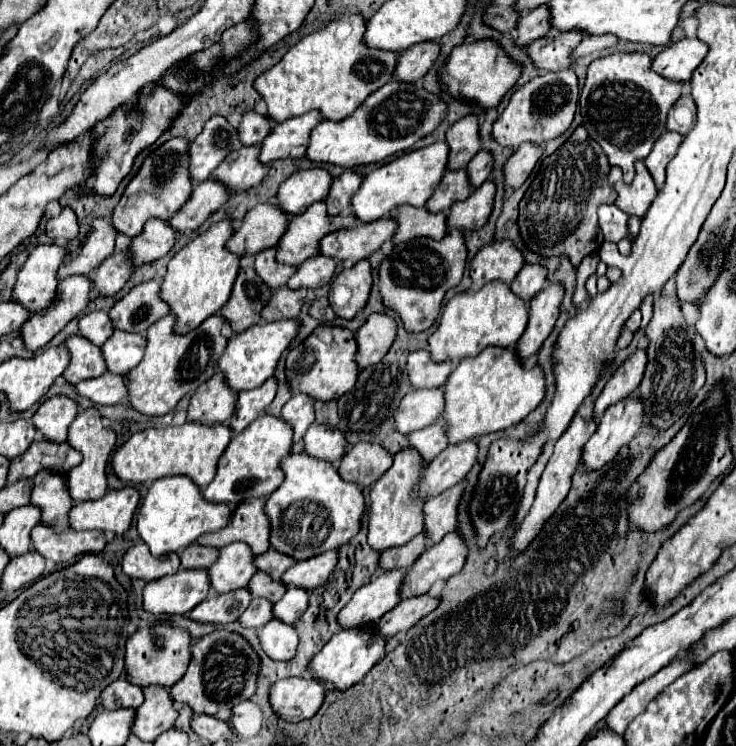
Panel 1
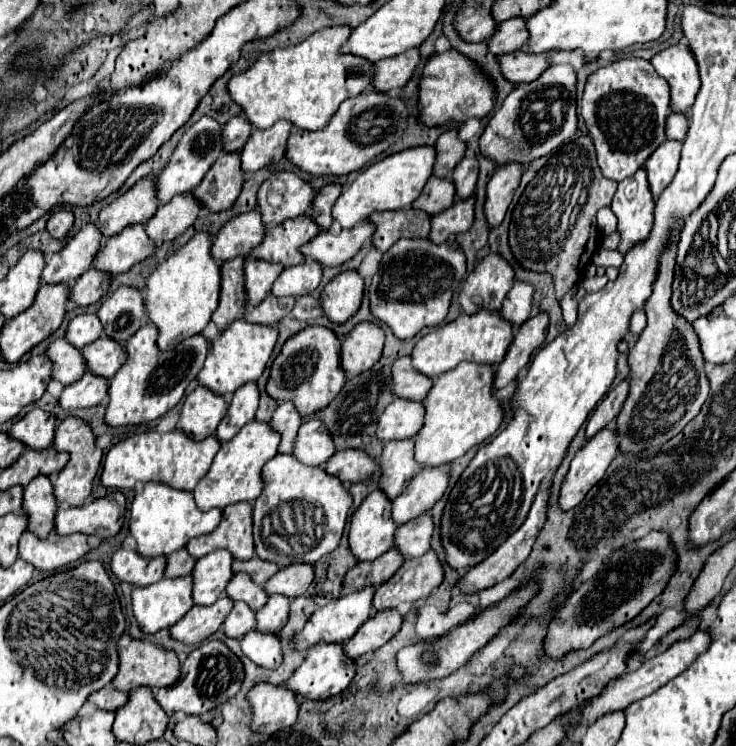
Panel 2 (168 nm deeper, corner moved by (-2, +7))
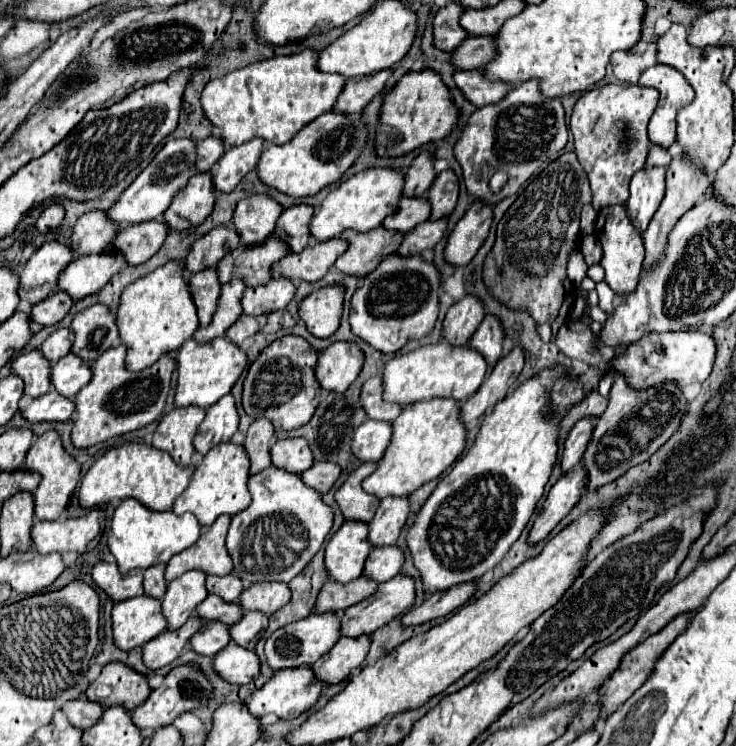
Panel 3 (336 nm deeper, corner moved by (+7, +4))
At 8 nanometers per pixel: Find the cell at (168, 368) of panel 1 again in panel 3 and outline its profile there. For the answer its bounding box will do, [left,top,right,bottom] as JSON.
[72,345,176,449]

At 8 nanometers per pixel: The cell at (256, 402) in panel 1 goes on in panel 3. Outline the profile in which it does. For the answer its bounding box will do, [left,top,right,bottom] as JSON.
[194,395,238,455]

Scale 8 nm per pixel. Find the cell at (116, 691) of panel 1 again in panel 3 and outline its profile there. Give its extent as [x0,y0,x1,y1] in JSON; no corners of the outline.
[62,699,102,729]

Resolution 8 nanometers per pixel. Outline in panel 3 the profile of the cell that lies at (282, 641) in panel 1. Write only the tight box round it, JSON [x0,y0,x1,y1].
[214,643,260,685]

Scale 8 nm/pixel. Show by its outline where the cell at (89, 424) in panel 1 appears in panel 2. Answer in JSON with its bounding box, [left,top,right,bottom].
[53,416,103,506]

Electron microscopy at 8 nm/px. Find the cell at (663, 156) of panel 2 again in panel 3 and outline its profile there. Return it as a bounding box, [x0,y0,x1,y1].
[626,167,664,233]

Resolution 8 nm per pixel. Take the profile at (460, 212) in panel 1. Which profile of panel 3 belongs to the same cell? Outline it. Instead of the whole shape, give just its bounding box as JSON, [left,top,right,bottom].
[398,219,448,257]

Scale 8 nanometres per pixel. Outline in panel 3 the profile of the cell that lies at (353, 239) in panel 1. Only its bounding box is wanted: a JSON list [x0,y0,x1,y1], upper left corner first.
[272,237,346,283]

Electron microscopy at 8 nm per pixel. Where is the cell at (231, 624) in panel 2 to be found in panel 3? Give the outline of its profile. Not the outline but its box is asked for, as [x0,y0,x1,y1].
[190,621,230,657]

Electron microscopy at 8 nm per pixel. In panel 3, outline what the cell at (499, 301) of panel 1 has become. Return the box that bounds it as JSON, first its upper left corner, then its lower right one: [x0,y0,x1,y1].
[382,341,486,407]

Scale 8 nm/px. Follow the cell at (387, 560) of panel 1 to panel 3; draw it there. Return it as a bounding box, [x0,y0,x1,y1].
[314,577,378,613]

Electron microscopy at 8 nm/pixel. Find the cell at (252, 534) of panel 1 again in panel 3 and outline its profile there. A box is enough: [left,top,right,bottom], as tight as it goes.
[164,515,232,581]

